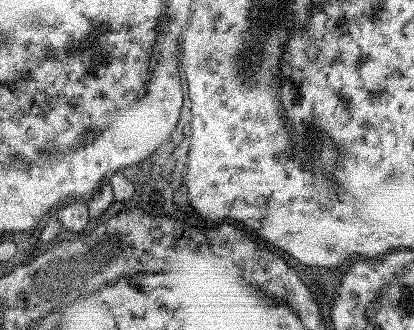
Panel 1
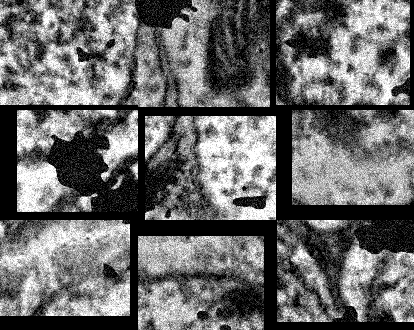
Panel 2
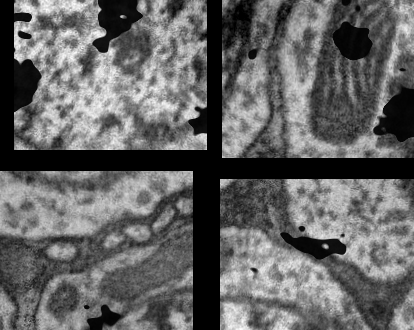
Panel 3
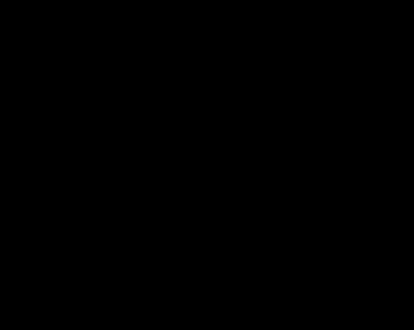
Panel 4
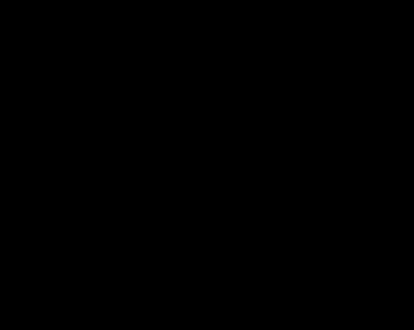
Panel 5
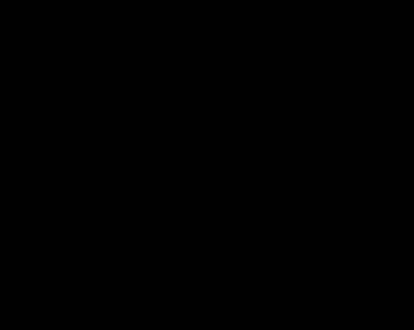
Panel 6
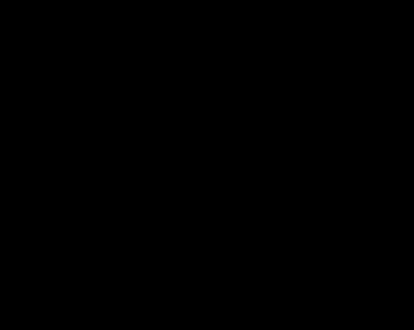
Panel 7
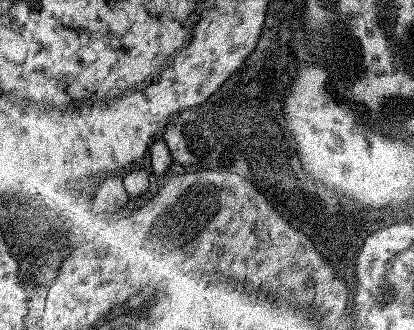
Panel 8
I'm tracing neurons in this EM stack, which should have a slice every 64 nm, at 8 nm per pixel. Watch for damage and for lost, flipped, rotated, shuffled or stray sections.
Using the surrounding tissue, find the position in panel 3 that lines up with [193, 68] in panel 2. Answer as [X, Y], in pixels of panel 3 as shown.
[301, 106]

